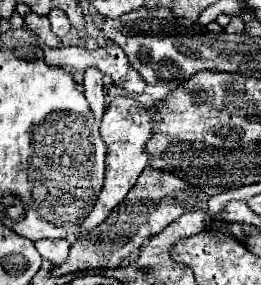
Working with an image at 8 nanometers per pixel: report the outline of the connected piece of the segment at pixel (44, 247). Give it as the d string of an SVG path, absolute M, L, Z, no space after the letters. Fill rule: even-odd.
M38 240L36 250L42 254L42 258L50 260L54 266L62 264L68 258L68 240Z

